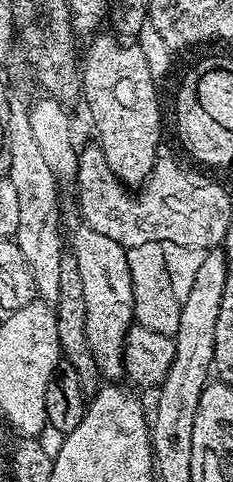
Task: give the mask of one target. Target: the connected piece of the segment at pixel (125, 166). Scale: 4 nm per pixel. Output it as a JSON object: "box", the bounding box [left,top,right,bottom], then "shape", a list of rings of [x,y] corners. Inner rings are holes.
{"box":[82,35,160,186],"shape":[[[115,35],[91,37],[92,45],[88,48],[88,57],[82,60],[82,96],[88,103],[88,112],[92,115],[92,124],[96,127],[96,136],[100,139],[99,151],[106,158],[110,170],[125,186],[140,186],[152,174],[156,165],[160,148],[160,100],[156,97],[157,77],[150,74],[150,66],[146,66],[146,58],[142,54],[139,43],[121,42]]]}

